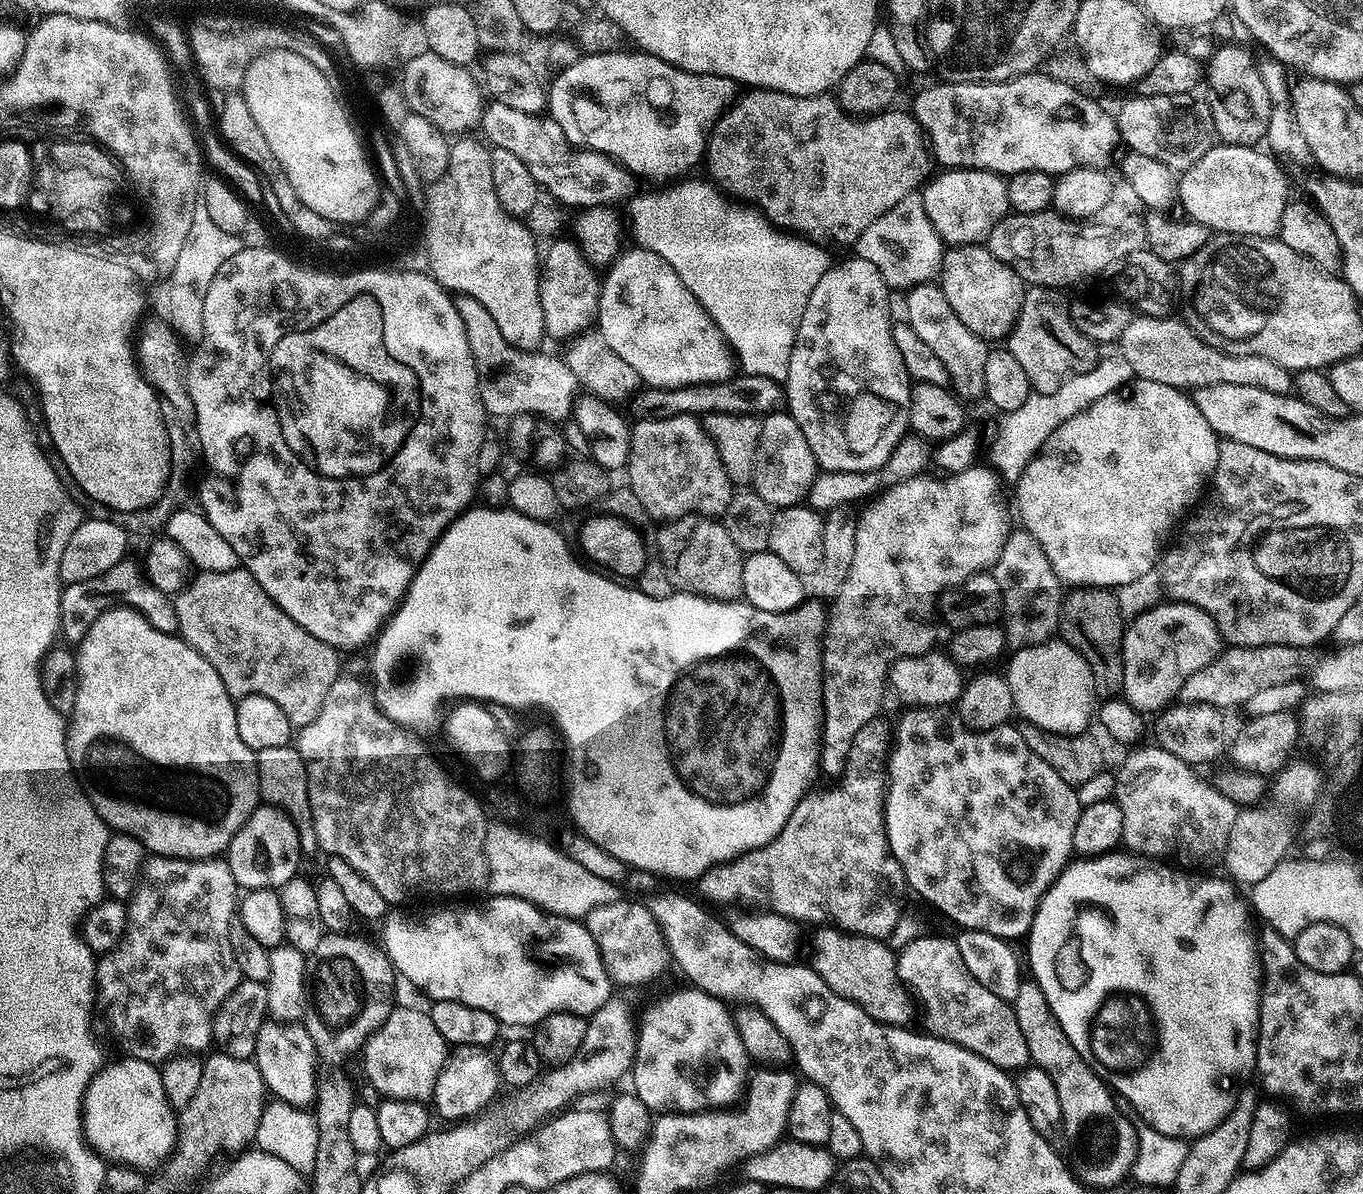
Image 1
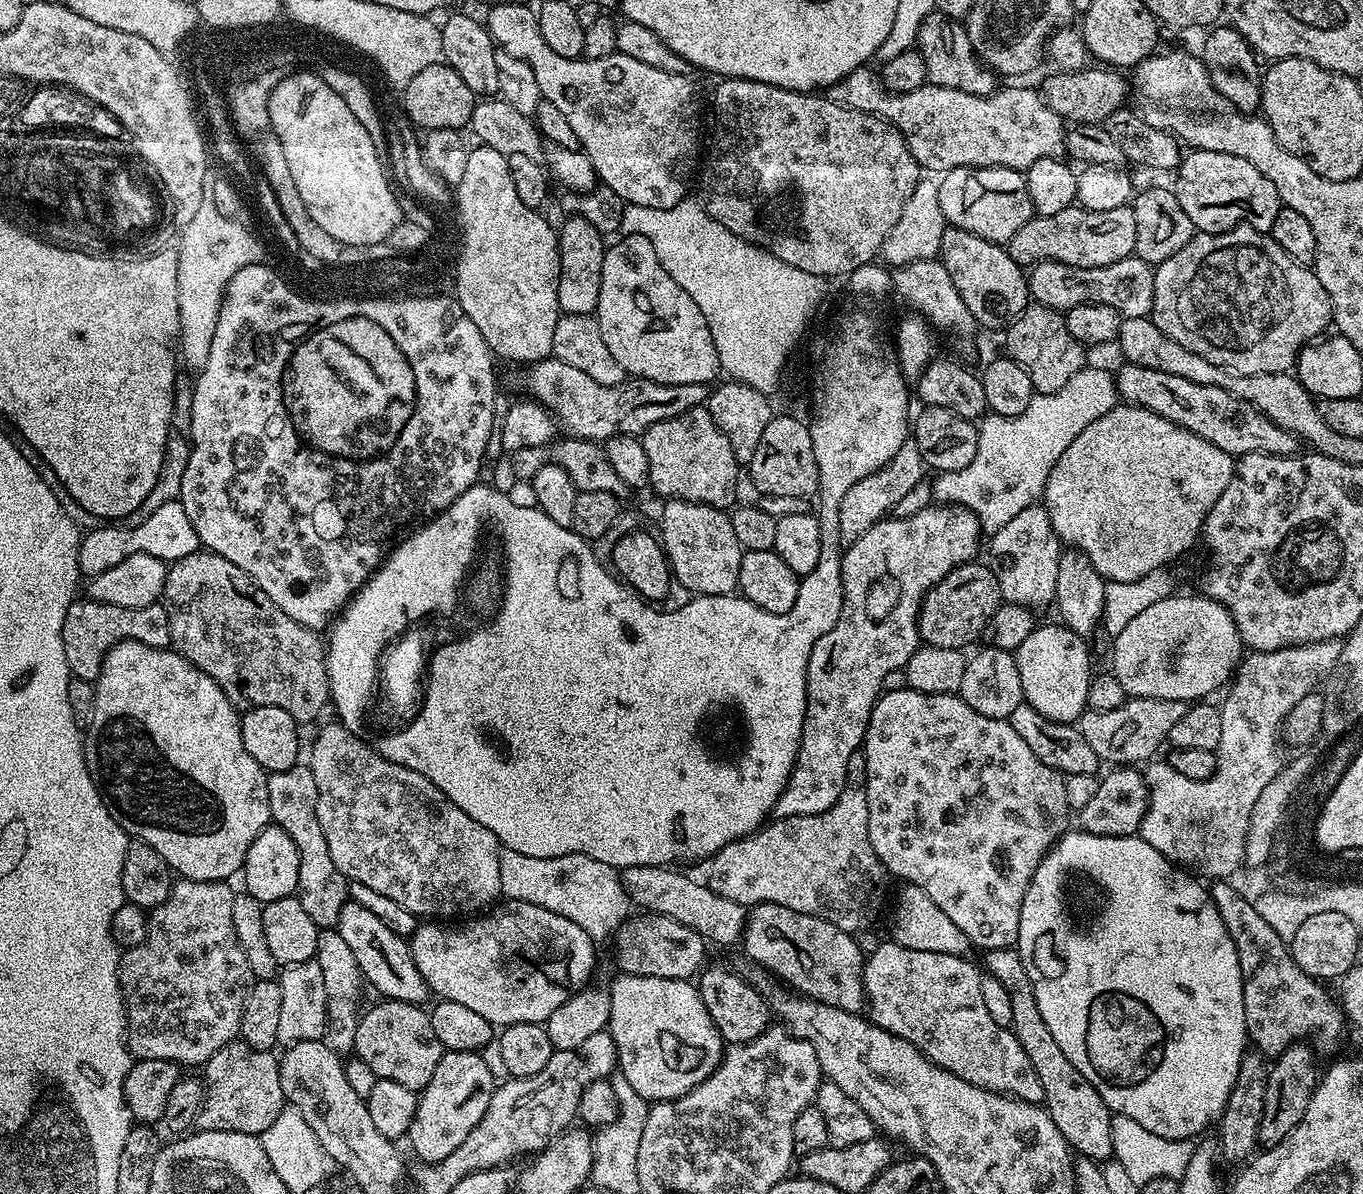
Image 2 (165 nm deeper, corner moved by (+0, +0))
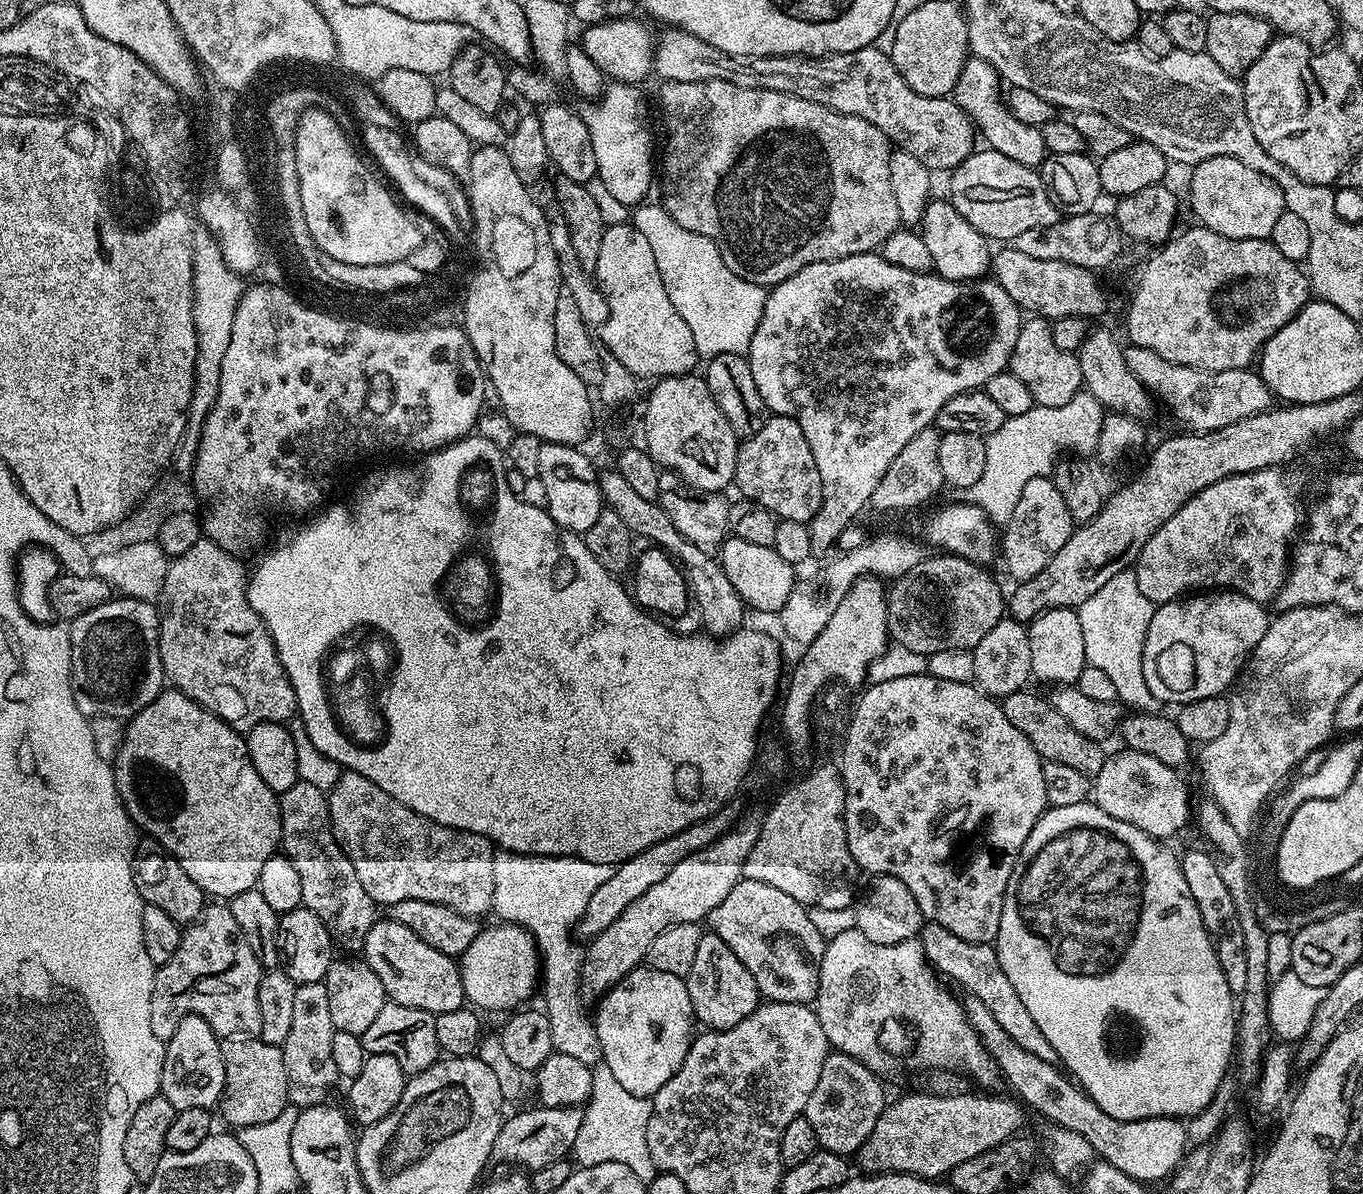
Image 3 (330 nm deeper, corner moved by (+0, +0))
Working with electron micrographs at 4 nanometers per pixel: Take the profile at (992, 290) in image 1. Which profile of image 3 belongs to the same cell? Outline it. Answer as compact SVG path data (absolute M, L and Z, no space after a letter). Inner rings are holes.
M951 199L929 200L918 228L930 250L935 275L947 280L978 280L989 275L994 255L990 241L987 236L974 230L974 226L970 226L970 222L962 218L962 214L958 214Z

